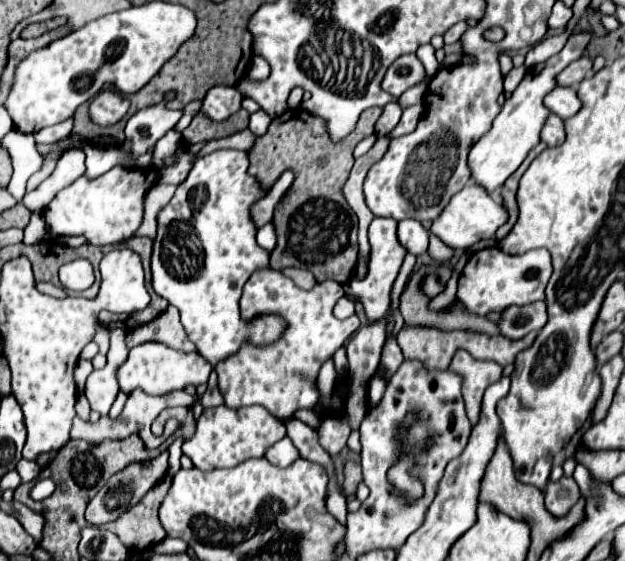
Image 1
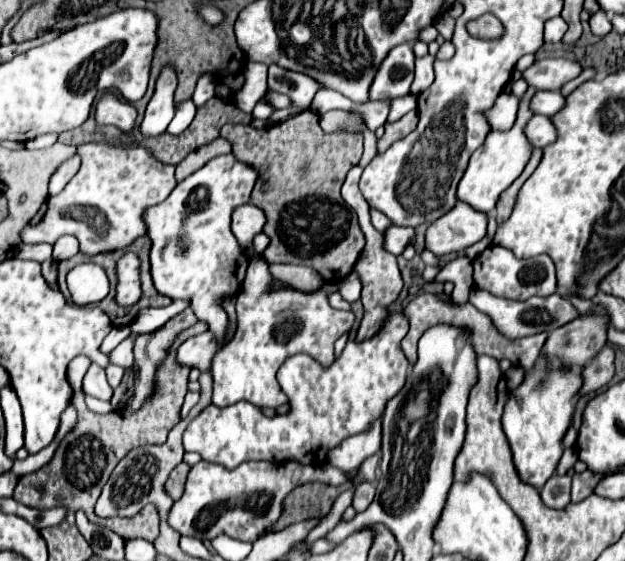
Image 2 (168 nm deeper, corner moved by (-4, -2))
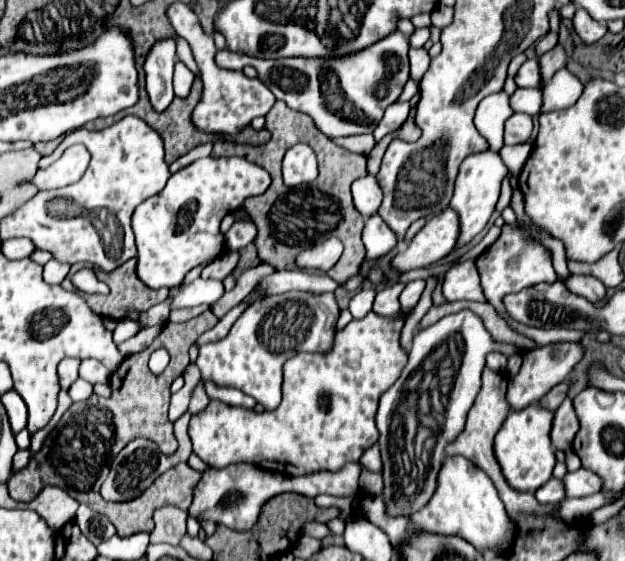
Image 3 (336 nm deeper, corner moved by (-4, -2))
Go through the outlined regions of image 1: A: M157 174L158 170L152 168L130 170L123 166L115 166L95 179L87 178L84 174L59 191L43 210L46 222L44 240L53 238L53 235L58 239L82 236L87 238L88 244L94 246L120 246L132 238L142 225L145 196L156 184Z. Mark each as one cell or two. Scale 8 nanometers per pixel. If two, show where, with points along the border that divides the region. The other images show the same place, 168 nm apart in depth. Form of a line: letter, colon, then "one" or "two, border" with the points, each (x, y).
A: one

